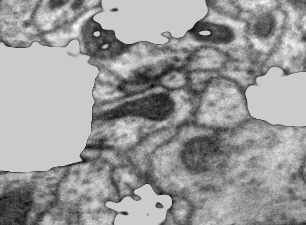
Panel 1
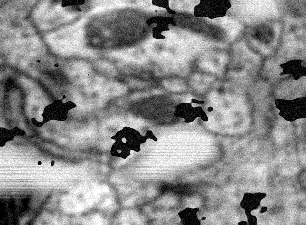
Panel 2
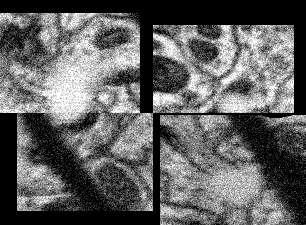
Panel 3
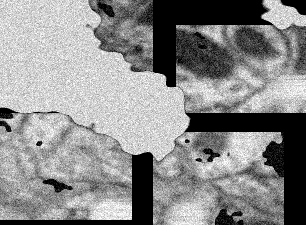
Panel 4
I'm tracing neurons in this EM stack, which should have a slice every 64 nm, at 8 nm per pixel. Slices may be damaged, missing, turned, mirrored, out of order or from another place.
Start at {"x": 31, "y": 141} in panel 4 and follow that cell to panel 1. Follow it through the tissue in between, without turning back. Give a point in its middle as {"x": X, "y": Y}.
{"x": 220, "y": 106}

